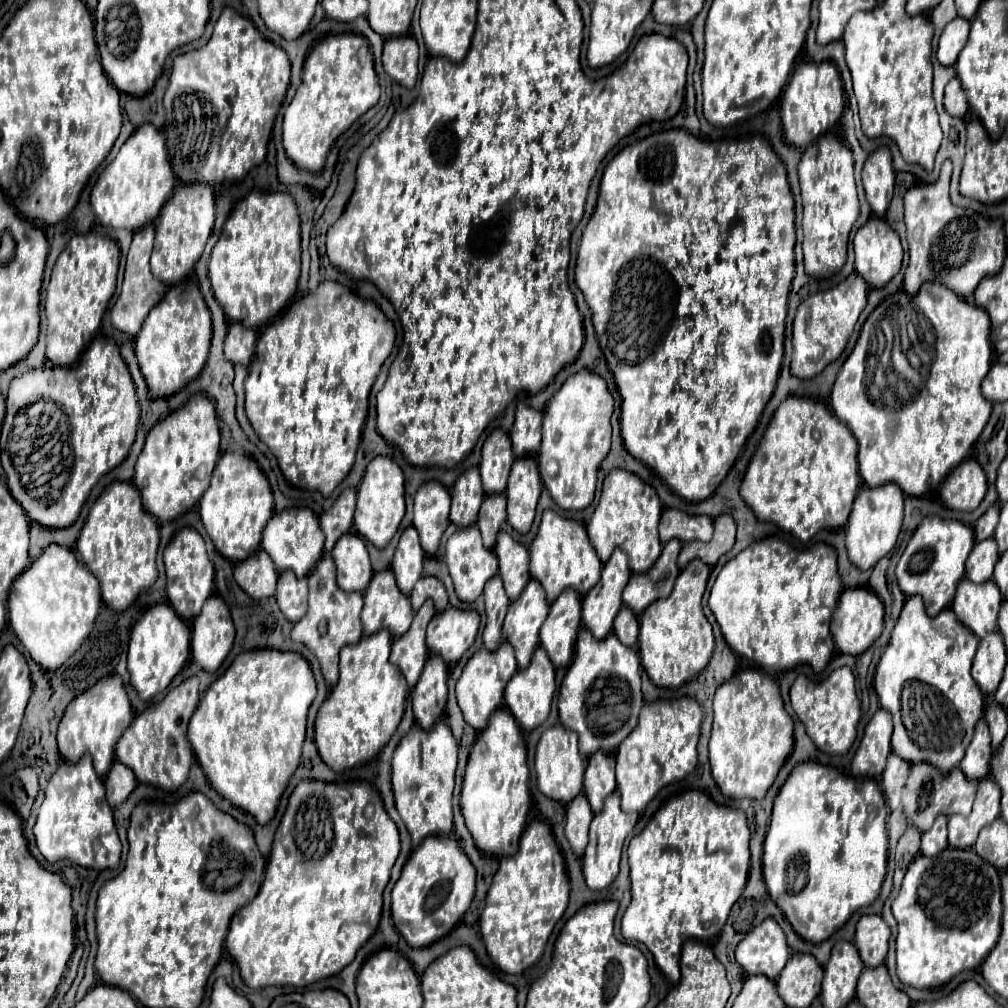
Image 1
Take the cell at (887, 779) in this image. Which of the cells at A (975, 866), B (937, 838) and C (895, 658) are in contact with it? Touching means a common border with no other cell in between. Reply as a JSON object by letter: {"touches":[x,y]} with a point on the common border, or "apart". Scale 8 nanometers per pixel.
{"A":"apart","B":"apart","C":{"touches":[902,758]}}

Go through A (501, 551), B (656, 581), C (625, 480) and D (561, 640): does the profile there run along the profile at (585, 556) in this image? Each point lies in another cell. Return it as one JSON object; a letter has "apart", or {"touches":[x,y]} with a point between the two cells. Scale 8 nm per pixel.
{"A":{"touches":[528,564]},"B":"apart","C":{"touches":[592,545]},"D":{"touches":[565,590]}}

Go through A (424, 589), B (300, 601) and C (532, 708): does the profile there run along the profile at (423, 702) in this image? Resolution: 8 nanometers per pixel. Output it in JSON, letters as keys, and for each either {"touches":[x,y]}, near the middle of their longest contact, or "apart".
{"A":"apart","B":"apart","C":"apart"}

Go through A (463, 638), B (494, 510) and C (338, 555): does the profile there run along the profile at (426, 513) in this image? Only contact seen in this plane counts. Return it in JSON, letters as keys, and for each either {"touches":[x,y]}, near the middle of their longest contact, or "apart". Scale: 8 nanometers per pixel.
{"A":"apart","B":"apart","C":"apart"}

